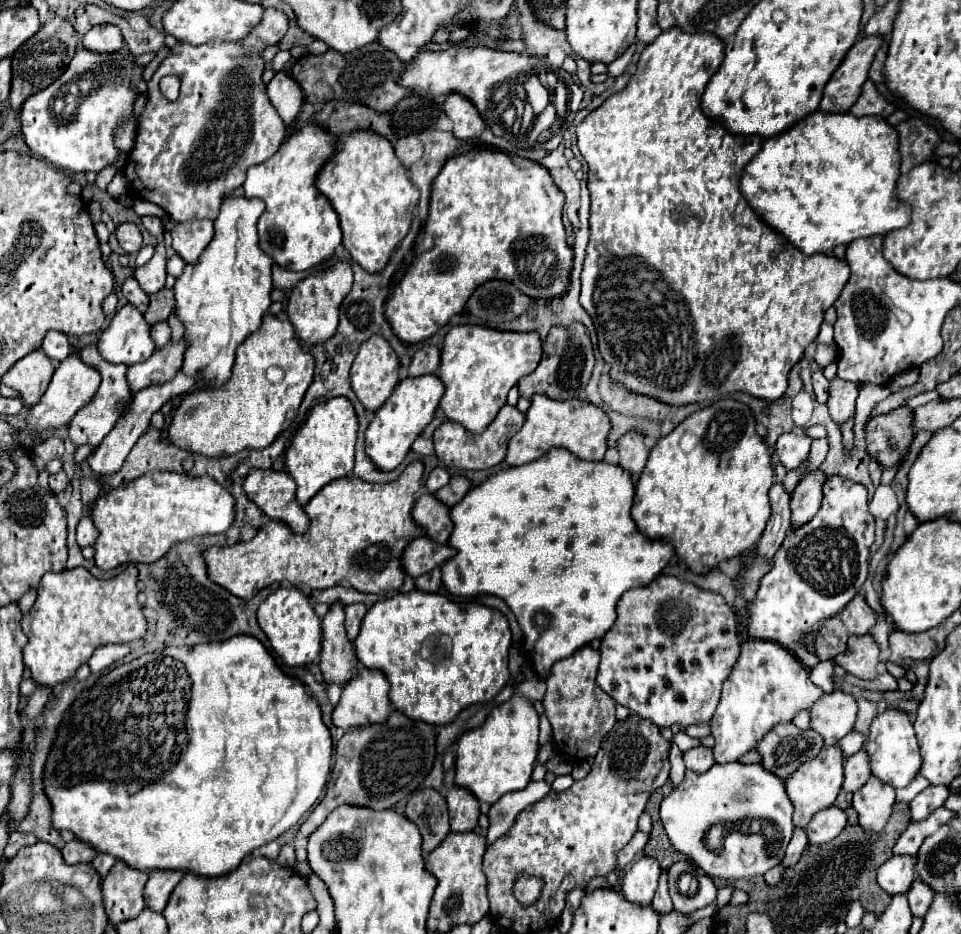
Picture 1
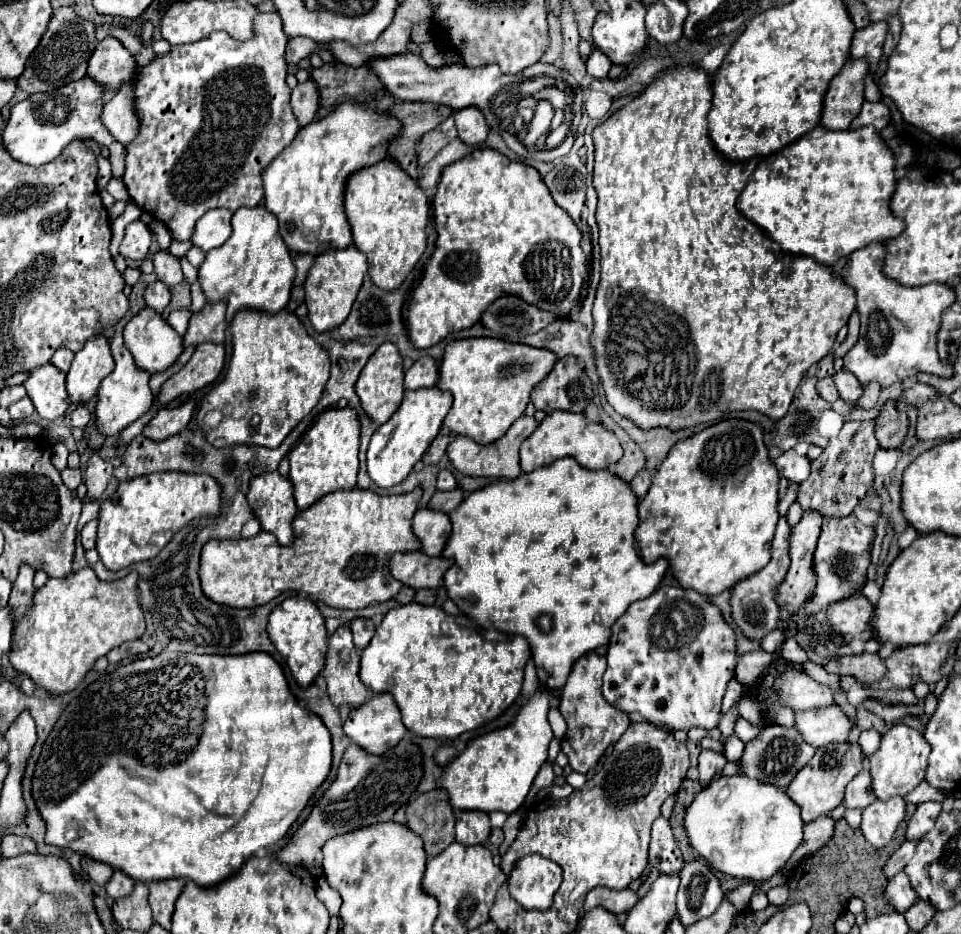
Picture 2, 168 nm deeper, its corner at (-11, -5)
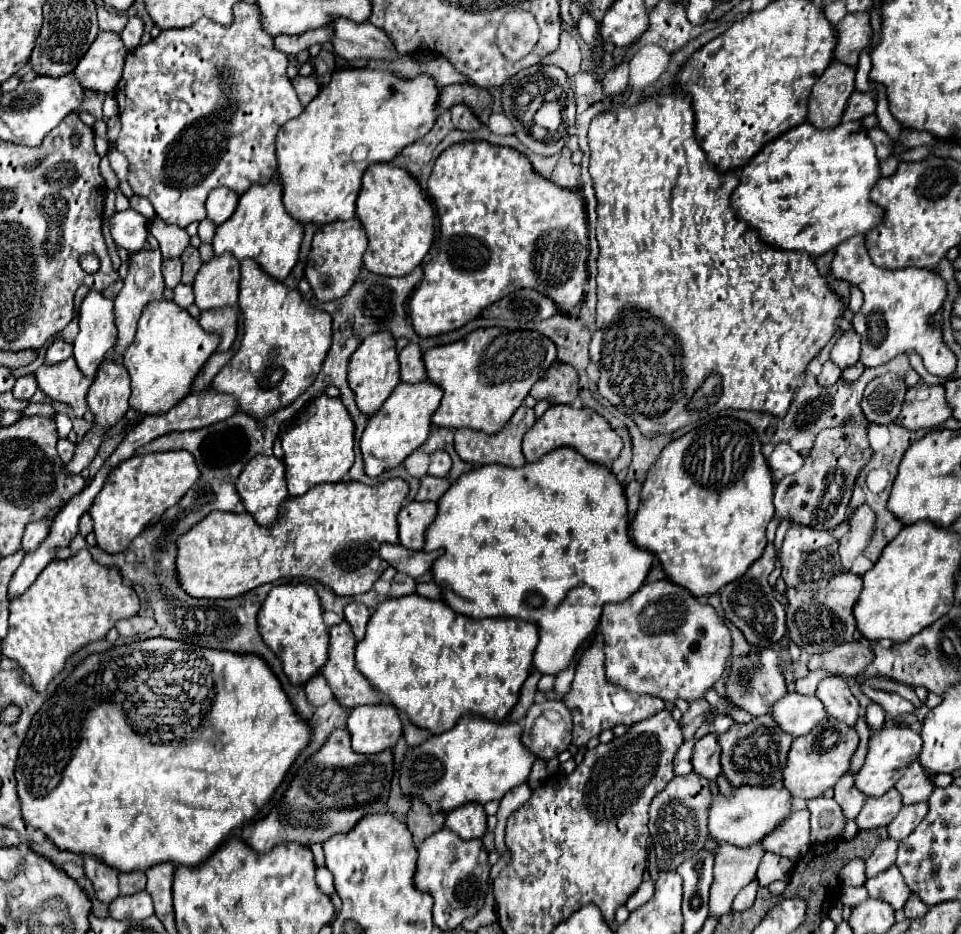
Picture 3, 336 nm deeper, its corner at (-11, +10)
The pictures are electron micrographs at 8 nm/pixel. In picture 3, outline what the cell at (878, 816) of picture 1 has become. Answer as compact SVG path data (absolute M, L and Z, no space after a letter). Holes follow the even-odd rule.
M896 789L886 791L882 797L868 797L856 823L860 829L876 829L886 827L902 809L902 795Z

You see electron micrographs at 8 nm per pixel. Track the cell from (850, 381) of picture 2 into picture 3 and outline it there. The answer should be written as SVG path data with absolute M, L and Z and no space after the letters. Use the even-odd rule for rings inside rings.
M846 331L838 341L836 345L832 347L832 355L830 359L840 367L840 369L846 369L846 367L852 367L860 357L860 337L854 333L854 331Z

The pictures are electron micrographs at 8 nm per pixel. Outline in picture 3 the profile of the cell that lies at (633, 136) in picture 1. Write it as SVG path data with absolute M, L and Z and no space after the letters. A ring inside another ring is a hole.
M674 87L670 91L662 91L652 97L640 99L632 107L612 105L598 113L588 129L590 143L590 175L596 189L598 199L598 305L596 305L596 325L590 341L590 359L600 365L600 381L598 391L612 405L616 405L622 413L634 419L640 427L642 435L654 437L658 433L674 433L686 425L692 425L704 417L710 417L722 409L754 409L764 411L776 417L786 415L792 395L796 391L794 377L806 369L812 357L820 353L820 349L834 337L836 319L844 311L842 297L830 289L824 275L818 273L814 259L804 251L782 251L768 243L764 243L756 229L752 229L746 221L736 217L730 195L734 185L738 185L740 169L718 171L714 163L710 163L696 139L696 119L692 97L682 89Z

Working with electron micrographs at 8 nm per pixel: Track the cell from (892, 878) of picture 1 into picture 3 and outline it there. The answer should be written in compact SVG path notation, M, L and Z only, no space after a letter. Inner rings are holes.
M896 865L888 867L886 871L878 873L876 877L870 877L866 881L866 889L872 899L882 899L882 901L890 903L896 911L902 909L906 899L912 895L910 887L906 885L906 881Z

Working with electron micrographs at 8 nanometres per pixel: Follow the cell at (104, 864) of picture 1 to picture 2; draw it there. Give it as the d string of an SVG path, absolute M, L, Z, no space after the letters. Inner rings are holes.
M116 870L110 882L106 884L106 892L110 898L124 898L130 896L130 890L134 890L134 880L128 878L124 872Z

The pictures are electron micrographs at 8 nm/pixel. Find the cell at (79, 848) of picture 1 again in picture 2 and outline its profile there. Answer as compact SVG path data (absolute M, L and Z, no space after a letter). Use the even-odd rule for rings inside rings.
M86 856L82 858L82 870L90 880L94 880L100 886L106 886L106 880L110 880L110 872L114 872L112 866L108 866L104 862L96 862Z

